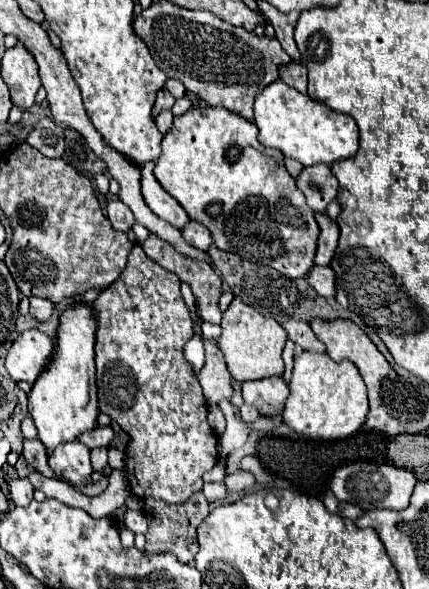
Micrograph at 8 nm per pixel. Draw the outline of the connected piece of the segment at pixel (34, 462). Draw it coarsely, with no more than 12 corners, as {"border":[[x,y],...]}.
{"border":[[25,440],[23,458],[47,478],[59,478],[47,466],[47,450],[39,440]]}

